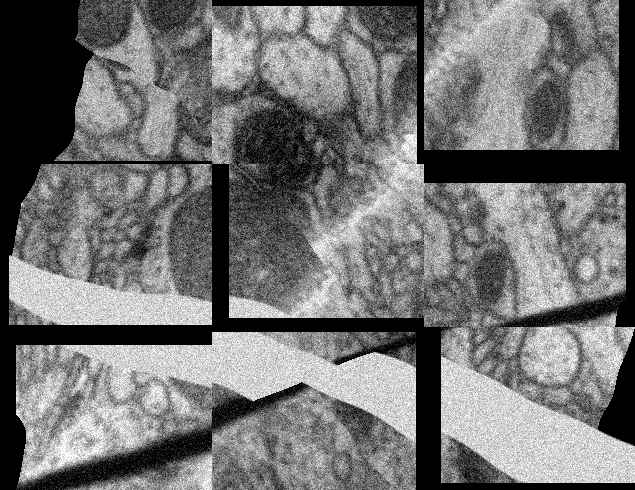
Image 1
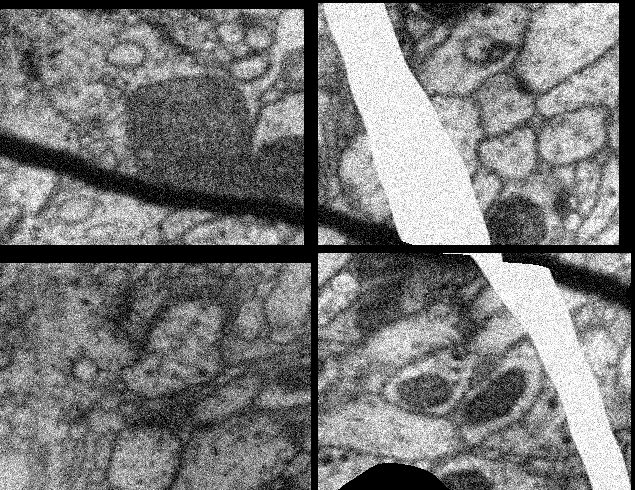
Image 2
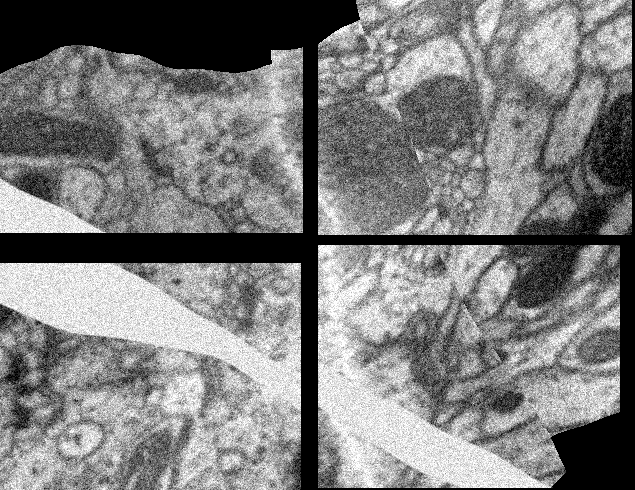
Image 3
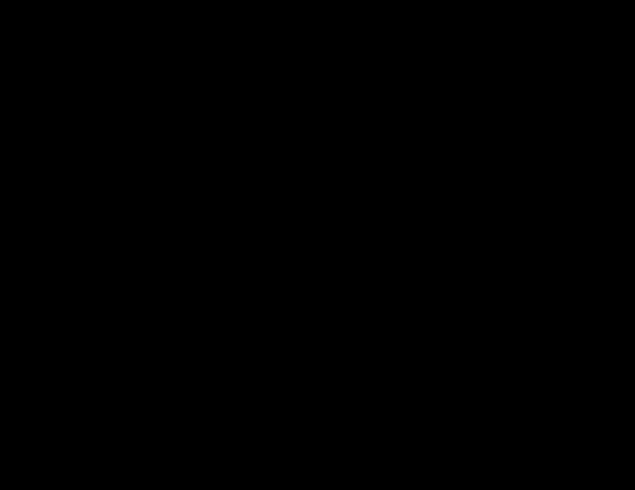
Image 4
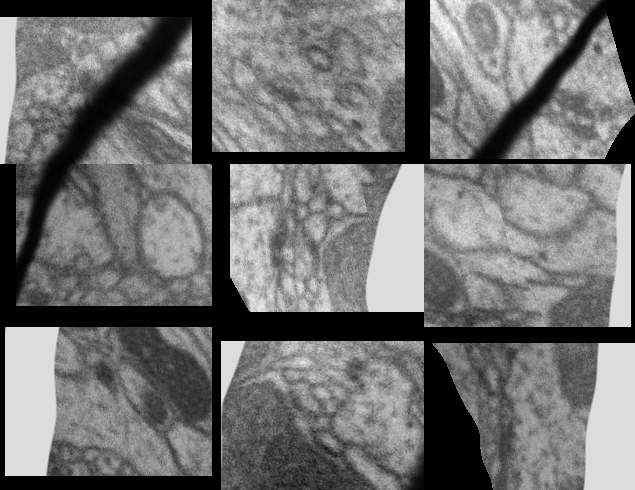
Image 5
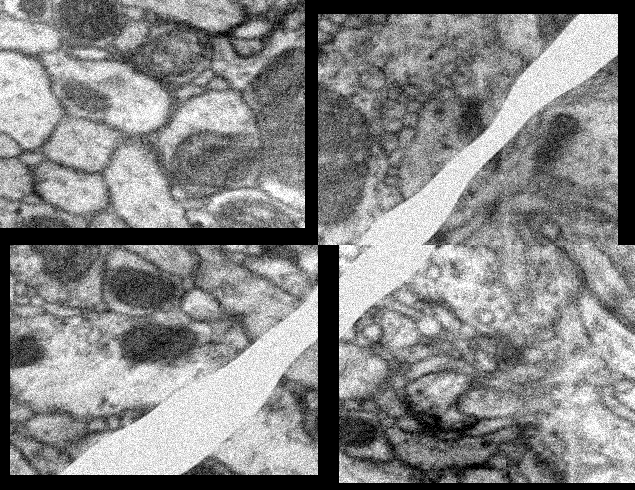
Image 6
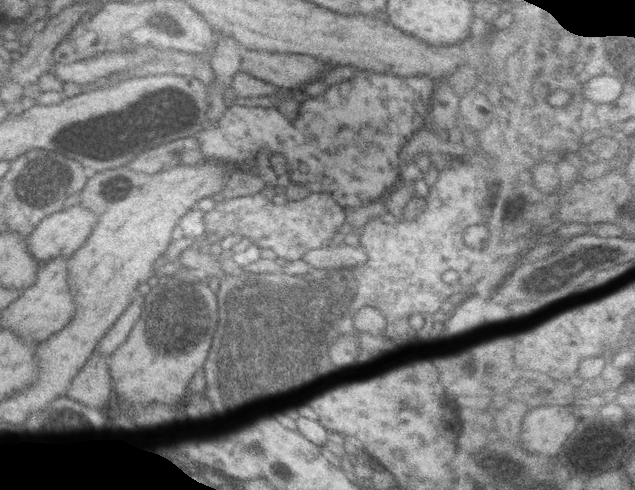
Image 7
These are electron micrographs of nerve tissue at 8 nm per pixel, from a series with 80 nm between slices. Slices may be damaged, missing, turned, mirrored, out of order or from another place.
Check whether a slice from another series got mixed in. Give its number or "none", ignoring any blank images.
none

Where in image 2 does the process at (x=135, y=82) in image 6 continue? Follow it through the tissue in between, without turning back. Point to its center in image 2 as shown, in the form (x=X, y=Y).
(x=488, y=40)

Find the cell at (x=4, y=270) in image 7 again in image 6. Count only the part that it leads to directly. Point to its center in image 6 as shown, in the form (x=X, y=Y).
(x=79, y=194)

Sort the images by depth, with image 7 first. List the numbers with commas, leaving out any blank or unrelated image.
7, 5, 3, 2, 1, 6

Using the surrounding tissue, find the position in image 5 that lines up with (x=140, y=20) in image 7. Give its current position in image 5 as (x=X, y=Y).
(x=475, y=9)

